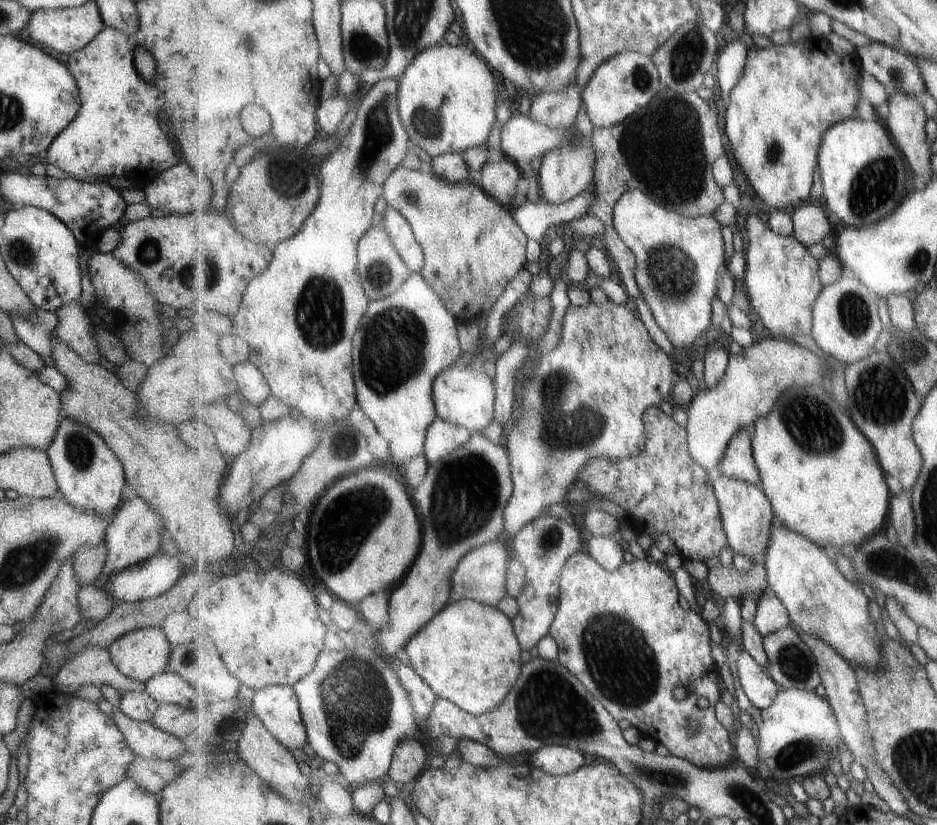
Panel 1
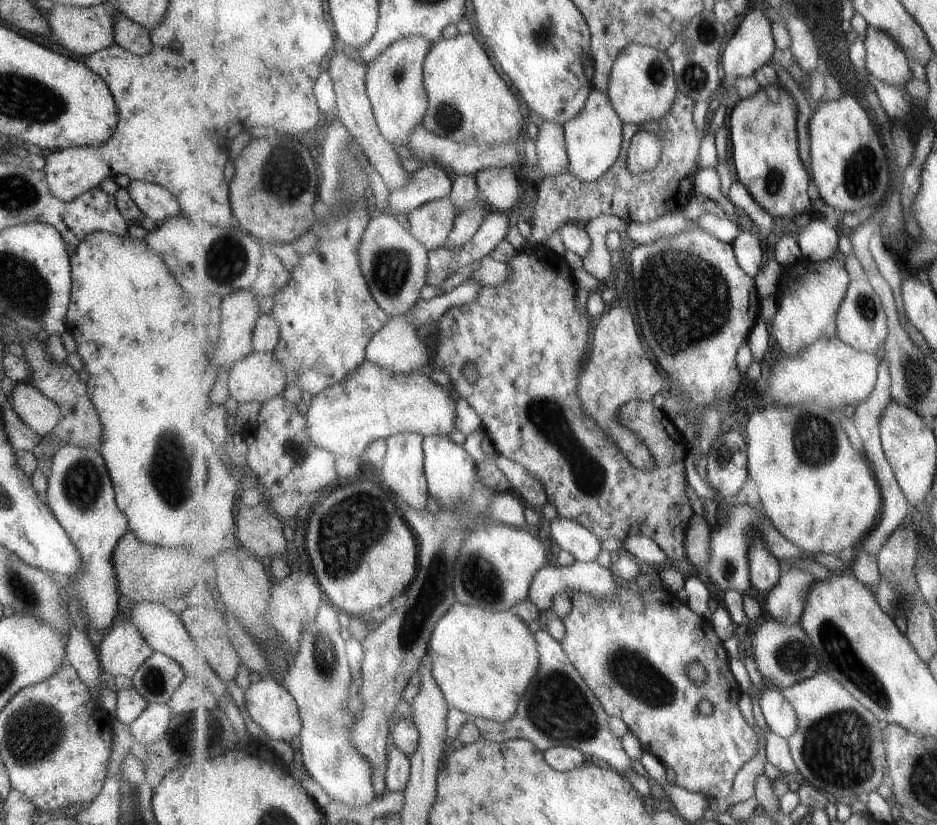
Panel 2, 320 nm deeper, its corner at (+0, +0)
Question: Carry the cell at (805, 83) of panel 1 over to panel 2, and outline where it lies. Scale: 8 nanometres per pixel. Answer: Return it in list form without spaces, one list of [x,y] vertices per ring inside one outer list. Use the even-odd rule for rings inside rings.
[[[779,80],[772,85],[761,87],[761,90],[750,99],[742,99],[734,106],[730,114],[730,140],[732,142],[732,160],[738,180],[749,191],[749,194],[775,218],[795,218],[805,210],[811,210],[809,185],[811,178],[807,168],[801,162],[798,143],[798,106],[795,97]]]

